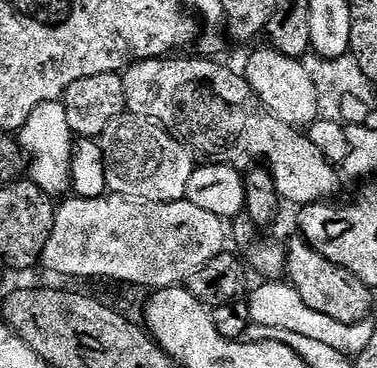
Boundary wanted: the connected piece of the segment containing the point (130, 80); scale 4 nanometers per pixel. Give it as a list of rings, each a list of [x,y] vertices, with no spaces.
[[[166,56],[164,58],[148,58],[145,62],[135,62],[128,70],[124,71],[123,77],[125,79],[125,104],[128,113],[142,114],[145,118],[154,118],[160,125],[164,126],[166,130],[172,132],[176,137],[180,138],[194,155],[203,157],[213,164],[220,164],[223,166],[233,166],[237,170],[245,172],[250,168],[256,167],[258,164],[264,164],[271,172],[271,176],[275,180],[275,188],[281,194],[282,199],[286,203],[294,202],[297,208],[309,206],[312,202],[324,202],[332,199],[333,194],[340,188],[341,182],[337,179],[339,170],[334,163],[327,161],[323,156],[323,152],[319,152],[319,148],[315,148],[315,144],[311,144],[308,133],[302,132],[298,127],[291,124],[283,124],[283,120],[279,120],[279,116],[275,116],[264,104],[259,100],[259,96],[251,88],[251,84],[244,76],[244,73],[232,70],[229,66],[224,66],[221,62],[212,62],[209,58],[177,58],[181,56]]]

